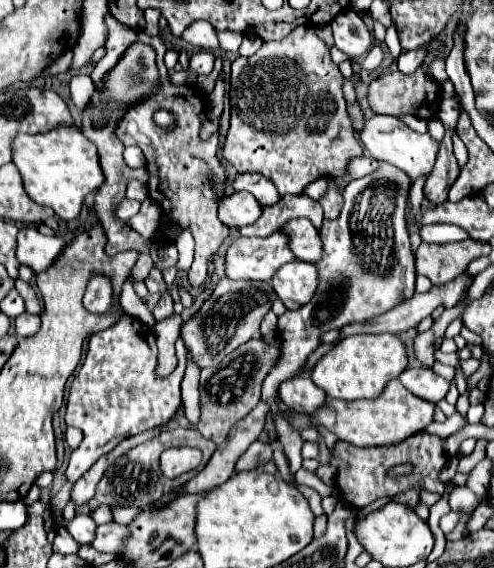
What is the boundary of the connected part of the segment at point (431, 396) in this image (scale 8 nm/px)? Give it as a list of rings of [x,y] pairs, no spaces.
[[[408,368],[400,374],[400,382],[412,394],[432,402],[442,400],[450,388],[450,384],[442,376],[438,376],[432,368]]]

